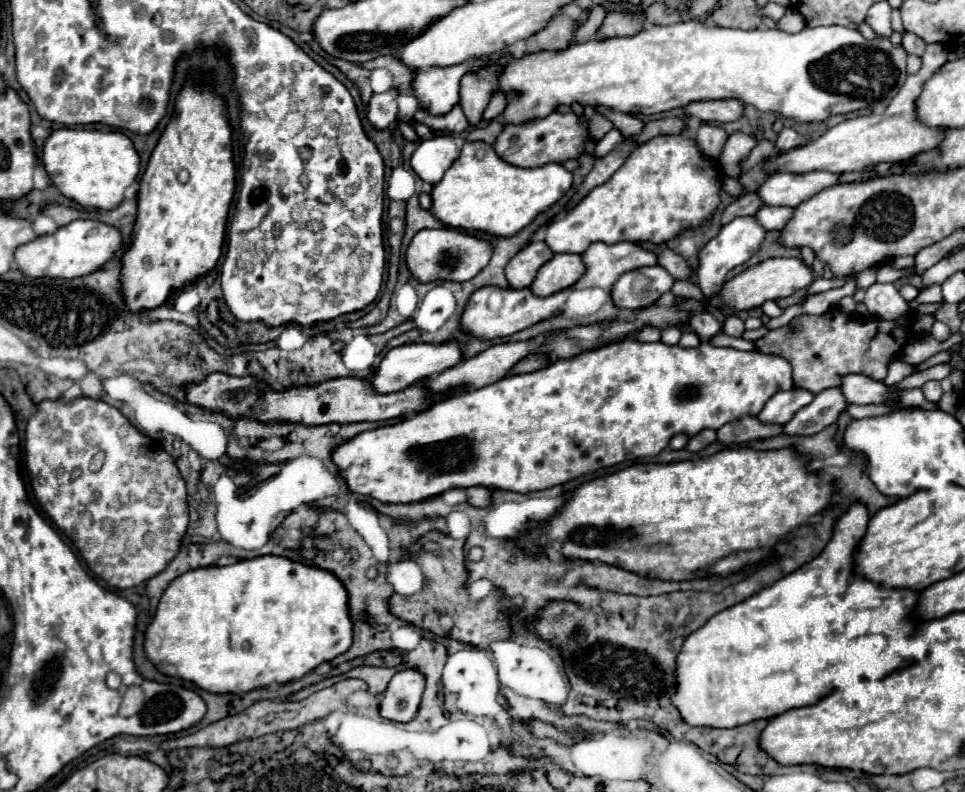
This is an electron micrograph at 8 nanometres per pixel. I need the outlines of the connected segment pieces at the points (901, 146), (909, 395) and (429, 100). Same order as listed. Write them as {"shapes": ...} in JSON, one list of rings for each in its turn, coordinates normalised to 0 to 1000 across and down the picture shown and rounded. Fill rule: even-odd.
{"shapes":[[[[962,56],[960,66],[955,68],[955,86],[941,96],[939,106],[931,116],[931,121],[922,129],[922,134],[914,144],[897,144],[891,149],[877,152],[864,162],[860,162],[856,169],[852,169],[848,177],[823,187],[819,192],[810,192],[804,202],[794,205],[794,217],[823,217],[823,220],[833,220],[841,215],[856,215],[856,217],[889,217],[897,215],[902,210],[914,207],[914,205],[935,205],[941,202],[953,192],[970,187],[976,174],[980,162],[970,162],[970,159],[960,159],[949,144],[949,124],[955,116],[955,109],[964,96],[980,81],[980,61],[976,56]]],[[[945,490],[945,492],[939,492],[939,495],[931,495],[928,505],[924,505],[924,508],[933,508],[937,513],[951,513],[951,515],[958,515],[958,518],[968,518],[970,515],[968,508],[962,508],[955,500],[955,492],[953,490]]],[[[506,71],[506,73],[495,73],[495,76],[489,76],[489,78],[481,78],[481,81],[473,81],[473,83],[464,83],[464,86],[444,86],[444,88],[433,88],[433,96],[429,101],[429,116],[431,116],[431,124],[435,129],[437,136],[441,136],[446,144],[462,144],[470,131],[475,131],[477,121],[477,98],[479,93],[487,91],[487,88],[495,88],[497,83],[502,83],[508,73],[514,73],[514,71]]]]}

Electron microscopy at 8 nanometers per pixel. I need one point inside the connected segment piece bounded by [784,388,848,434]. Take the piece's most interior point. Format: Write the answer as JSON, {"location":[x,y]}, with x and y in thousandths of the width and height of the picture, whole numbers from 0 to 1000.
{"location":[857,511]}

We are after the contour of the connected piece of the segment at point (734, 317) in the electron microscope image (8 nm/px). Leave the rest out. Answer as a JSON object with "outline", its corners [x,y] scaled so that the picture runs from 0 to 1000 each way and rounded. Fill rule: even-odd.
{"outline":[[[756,396],[756,399],[752,399],[752,407],[750,407],[750,422],[767,427],[769,419],[771,419],[771,407],[765,402],[765,396]]]}

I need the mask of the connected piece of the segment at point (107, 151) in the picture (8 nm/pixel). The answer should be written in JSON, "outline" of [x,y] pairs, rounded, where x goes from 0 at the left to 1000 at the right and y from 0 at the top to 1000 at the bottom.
{"outline":[[[62,162],[56,164],[50,177],[46,179],[46,197],[44,205],[48,210],[48,217],[56,235],[62,237],[62,242],[81,255],[85,263],[104,263],[104,265],[116,265],[128,253],[131,237],[143,225],[145,217],[145,197],[139,189],[137,177],[126,167],[104,167],[104,164],[81,164],[81,162]]]}

